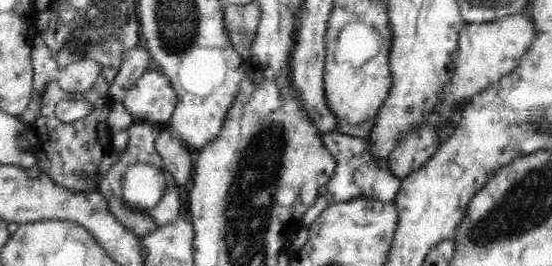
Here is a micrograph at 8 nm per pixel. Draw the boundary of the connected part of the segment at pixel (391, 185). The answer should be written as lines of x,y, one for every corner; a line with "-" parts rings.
337,131
325,132
321,136
323,143
336,159
336,168
331,179
325,184
326,194
319,196
316,204
308,208
304,214
304,224
307,229
320,217
320,214
333,203
348,202
355,199
373,199
384,203
393,202
398,194
401,182
386,166
379,166
371,156
371,144
367,137
348,136

